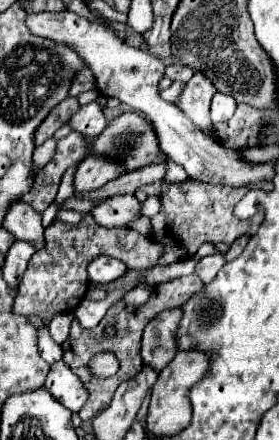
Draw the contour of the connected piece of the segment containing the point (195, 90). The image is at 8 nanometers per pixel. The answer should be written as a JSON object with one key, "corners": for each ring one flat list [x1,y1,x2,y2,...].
{"corners":[[195,73,189,79,189,83,185,83,185,89,179,95,175,105,193,121,195,127,199,127,205,135,209,135,211,139,217,141,217,137,213,135,213,123,209,119,209,103,211,103,211,97,215,95,215,91,217,89,205,75]]}

